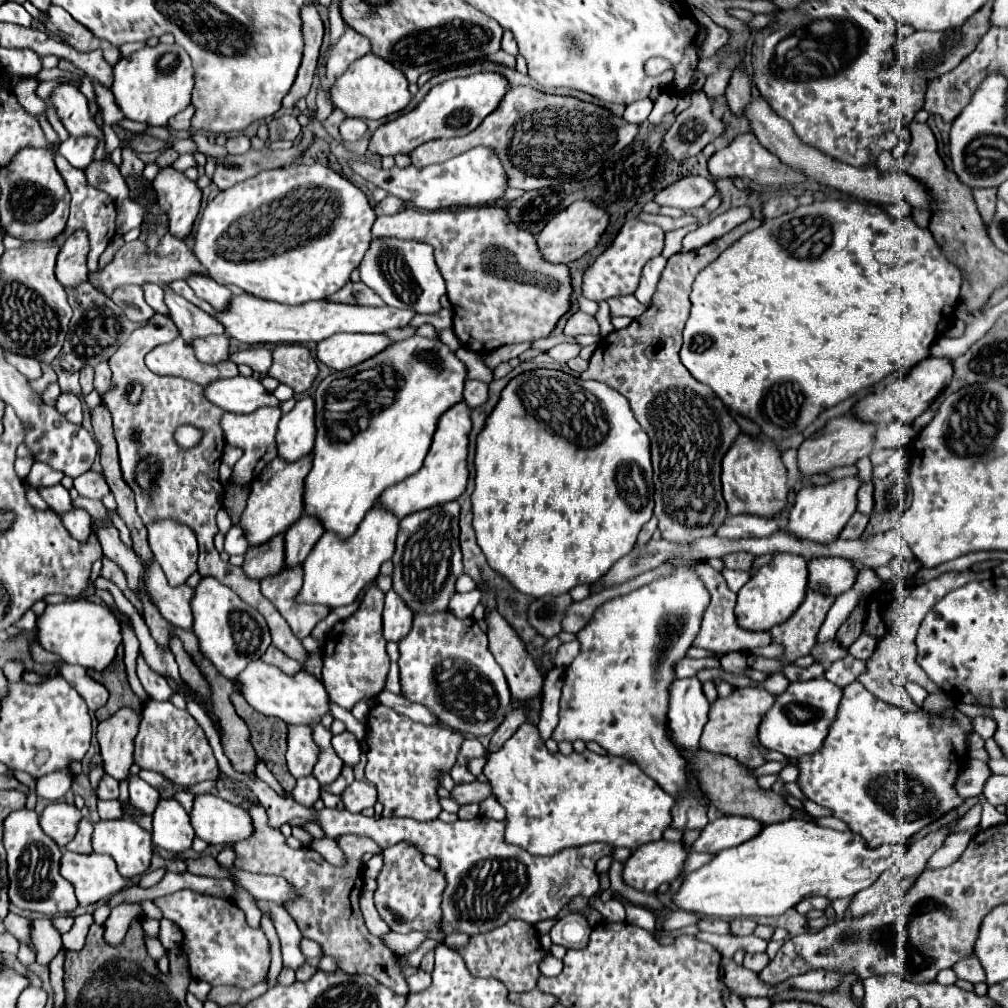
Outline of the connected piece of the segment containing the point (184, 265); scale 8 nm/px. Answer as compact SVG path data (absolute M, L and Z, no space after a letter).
M167 234L157 252L153 254L147 254L147 248L141 244L141 242L129 242L125 244L113 258L111 264L107 264L103 270L97 270L97 272L89 272L89 282L91 286L99 288L105 296L111 296L115 288L119 286L125 286L125 284L143 284L143 282L155 282L155 284L161 284L161 282L173 282L173 280L179 280L179 278L189 278L191 274L201 274L201 276L209 276L207 270L203 268L203 264L195 258L195 254L191 254L191 248L173 238L171 234Z

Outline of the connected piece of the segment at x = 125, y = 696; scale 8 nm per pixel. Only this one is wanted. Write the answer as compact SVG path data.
M123 646L117 650L115 662L107 670L103 670L103 672L89 670L89 676L95 678L97 682L101 682L109 690L109 694L111 694L109 700L107 700L107 704L95 712L95 716L97 716L99 722L105 720L105 718L109 718L111 714L115 714L123 706L131 706L131 708L135 708L139 712L141 700L133 694L133 690L131 690L131 686L127 682L125 664L123 664Z

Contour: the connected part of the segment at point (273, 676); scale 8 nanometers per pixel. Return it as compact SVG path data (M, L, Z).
M263 660L249 662L249 666L235 678L241 682L241 692L245 700L261 714L283 718L287 724L319 724L323 714L329 714L329 694L319 678L313 674L299 670L297 674L289 676L283 674L277 666L265 664Z

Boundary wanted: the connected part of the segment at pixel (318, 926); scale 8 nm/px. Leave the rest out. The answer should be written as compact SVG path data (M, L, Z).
M245 798L245 800L249 804L249 814L253 818L255 832L249 840L237 842L233 846L237 852L235 868L239 866L241 870L247 870L253 874L277 874L287 878L301 894L293 902L289 902L285 908L293 916L293 920L299 920L299 930L303 932L305 938L319 942L323 946L325 956L337 958L341 964L341 970L345 970L347 974L369 974L377 982L407 996L407 982L405 982L405 976L401 974L399 958L377 936L373 936L367 930L359 904L353 904L353 890L359 878L363 882L361 856L365 852L381 854L383 850L375 842L371 842L371 838L353 836L353 834L339 836L337 844L347 856L347 866L335 868L327 864L319 852L311 848L299 848L299 850L289 848L285 842L287 838L281 834L281 830L269 826L267 810L259 802L253 802L251 798Z

